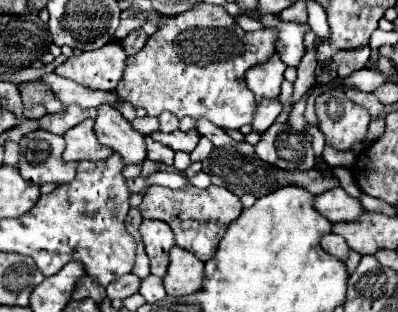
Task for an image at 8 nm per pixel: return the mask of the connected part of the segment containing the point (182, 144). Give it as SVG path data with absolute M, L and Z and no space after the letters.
M174 130L174 132L152 132L150 134L152 140L172 148L172 150L184 150L184 152L192 152L198 144L198 132L182 132L182 130Z

